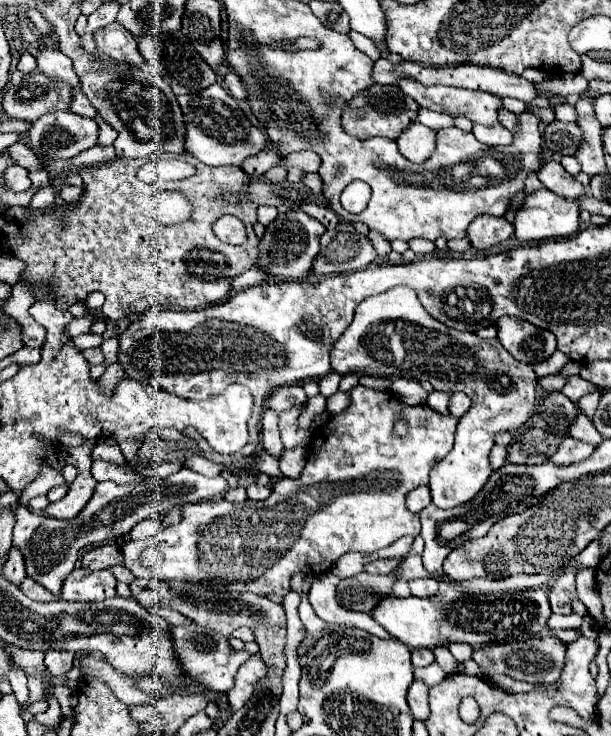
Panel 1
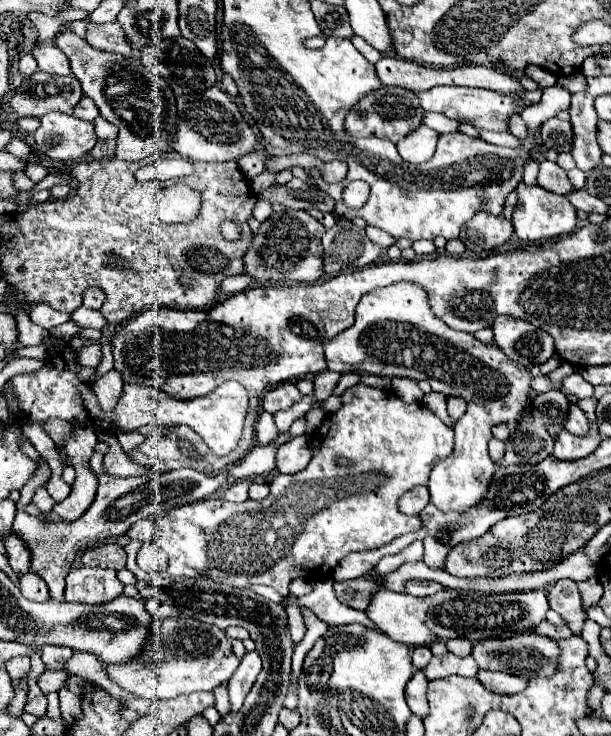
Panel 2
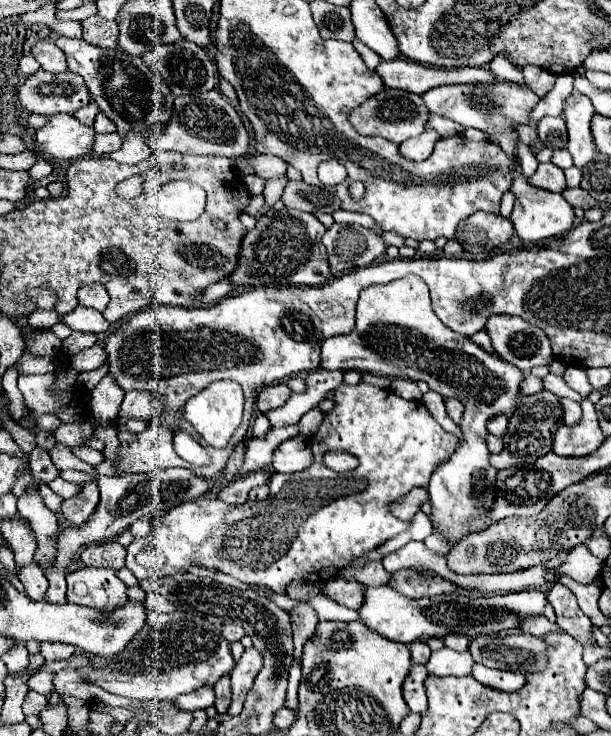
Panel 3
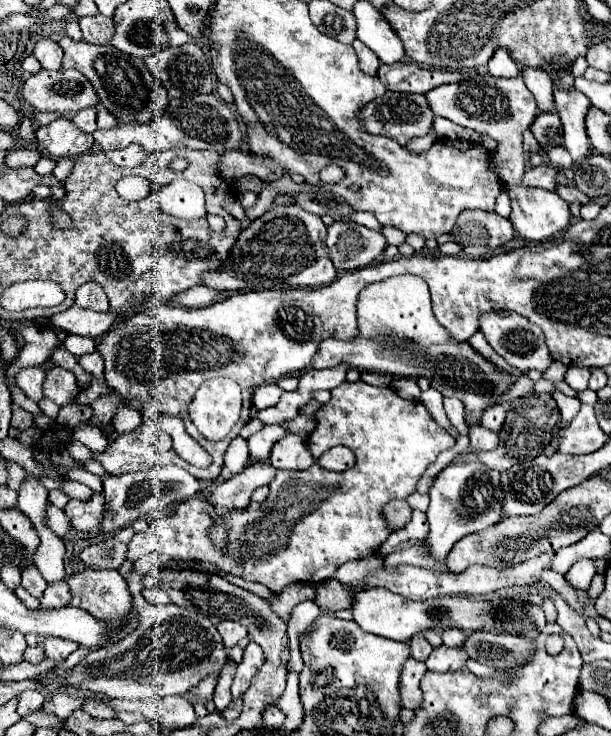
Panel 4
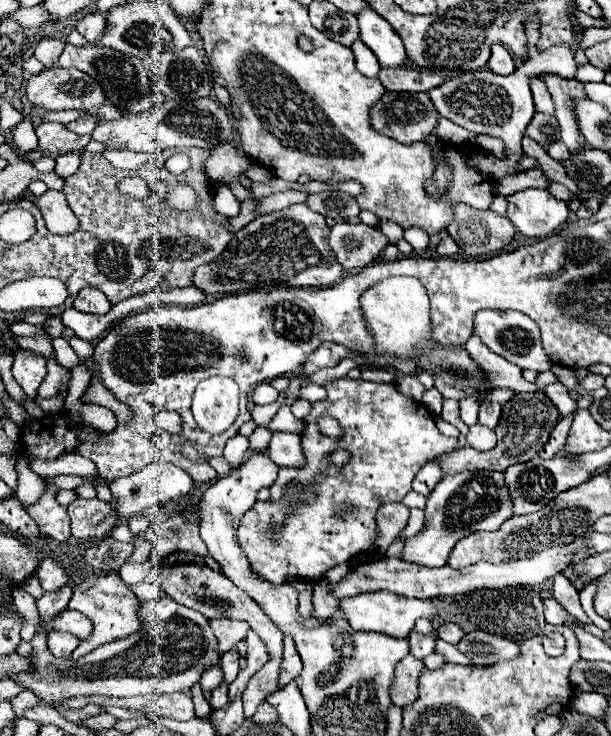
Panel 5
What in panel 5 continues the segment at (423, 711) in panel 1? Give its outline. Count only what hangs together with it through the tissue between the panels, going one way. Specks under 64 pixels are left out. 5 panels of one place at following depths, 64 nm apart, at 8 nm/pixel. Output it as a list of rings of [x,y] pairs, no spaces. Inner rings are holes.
[[[408,654],[406,658],[402,658],[396,666],[396,674],[394,674],[394,682],[390,686],[390,696],[392,702],[396,706],[408,706],[416,700],[418,696],[418,676],[424,668],[424,662],[414,658],[412,654]]]

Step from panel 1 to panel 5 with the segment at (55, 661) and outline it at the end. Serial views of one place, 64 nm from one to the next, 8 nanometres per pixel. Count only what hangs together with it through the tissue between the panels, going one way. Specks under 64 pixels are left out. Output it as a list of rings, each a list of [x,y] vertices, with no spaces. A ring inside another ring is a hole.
[[[58,630],[48,632],[48,650],[58,658],[64,658],[64,656],[68,658],[78,644],[80,640],[68,632],[58,632]]]

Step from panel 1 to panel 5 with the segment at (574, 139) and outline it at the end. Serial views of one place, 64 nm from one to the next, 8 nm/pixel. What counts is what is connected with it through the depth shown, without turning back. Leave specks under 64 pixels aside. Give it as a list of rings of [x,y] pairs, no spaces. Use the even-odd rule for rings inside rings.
[[[534,114],[532,122],[526,128],[526,134],[536,140],[540,146],[548,148],[552,142],[560,138],[560,126],[556,116],[546,116],[546,114]]]

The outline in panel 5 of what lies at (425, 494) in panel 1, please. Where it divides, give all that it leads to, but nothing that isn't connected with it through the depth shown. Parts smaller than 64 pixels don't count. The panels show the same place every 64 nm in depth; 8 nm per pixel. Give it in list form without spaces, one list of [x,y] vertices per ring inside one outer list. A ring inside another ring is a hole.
[[[388,502],[388,504],[382,504],[378,514],[376,514],[376,526],[378,526],[378,536],[372,544],[372,548],[368,550],[368,554],[380,554],[384,556],[386,554],[386,548],[394,542],[394,538],[400,536],[400,532],[406,528],[406,522],[408,522],[408,516],[410,516],[410,510],[400,504],[400,502]]]

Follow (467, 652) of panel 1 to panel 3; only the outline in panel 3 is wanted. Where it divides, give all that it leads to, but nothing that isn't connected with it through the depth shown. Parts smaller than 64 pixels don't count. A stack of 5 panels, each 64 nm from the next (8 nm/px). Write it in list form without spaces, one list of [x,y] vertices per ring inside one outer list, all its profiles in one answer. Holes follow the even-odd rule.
[[[448,634],[444,636],[444,646],[452,648],[452,650],[458,650],[458,652],[464,652],[468,648],[468,638],[466,636],[460,636],[460,634]]]

